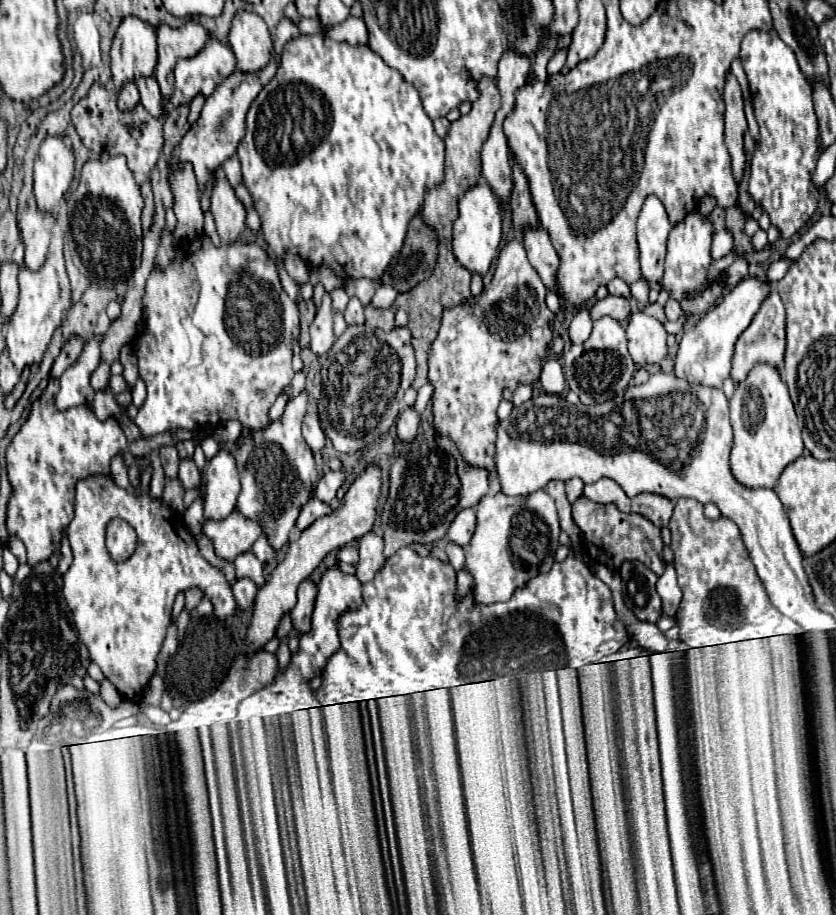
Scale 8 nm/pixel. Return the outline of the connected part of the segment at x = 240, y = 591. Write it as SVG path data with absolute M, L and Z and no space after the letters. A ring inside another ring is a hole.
M237 578L233 584L233 594L241 610L253 606L253 598L257 594L257 584L251 578Z

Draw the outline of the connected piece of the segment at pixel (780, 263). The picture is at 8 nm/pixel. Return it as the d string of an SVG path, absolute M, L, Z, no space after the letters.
M783 258L777 260L777 262L773 262L773 264L769 264L769 270L767 270L763 282L767 282L767 284L779 282L779 280L785 276L785 272L787 272L789 266L791 266L791 262L789 262L789 260L783 260Z

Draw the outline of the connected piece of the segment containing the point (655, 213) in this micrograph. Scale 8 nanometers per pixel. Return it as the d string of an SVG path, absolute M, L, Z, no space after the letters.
M647 196L637 220L637 244L643 278L659 282L663 278L663 262L667 254L667 238L673 224L657 196Z

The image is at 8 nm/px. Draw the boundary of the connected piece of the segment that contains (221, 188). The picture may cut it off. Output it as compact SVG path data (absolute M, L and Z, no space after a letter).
M223 172L217 174L213 190L211 190L211 214L215 218L217 232L223 240L223 244L231 244L239 238L241 230L245 228L245 208L235 198L231 184L223 176Z

